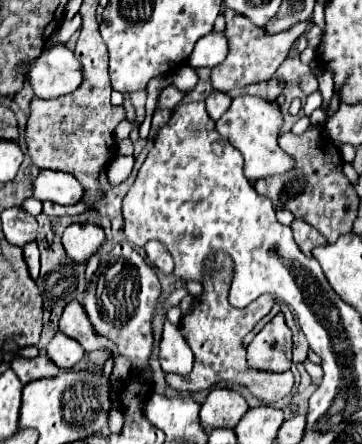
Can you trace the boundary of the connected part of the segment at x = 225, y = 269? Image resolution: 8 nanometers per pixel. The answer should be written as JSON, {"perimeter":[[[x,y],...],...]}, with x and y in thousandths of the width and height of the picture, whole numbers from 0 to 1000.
{"perimeter":[[[602,570],[586,592],[575,592],[575,606],[591,606],[591,615],[558,637],[564,642],[564,664],[536,673],[536,700],[514,709],[497,727],[497,745],[519,777],[536,791],[536,831],[525,845],[459,845],[459,863],[475,876],[492,881],[558,881],[575,876],[608,858],[635,858],[657,863],[691,876],[691,885],[729,903],[729,908],[762,908],[785,899],[807,872],[812,872],[812,845],[807,836],[785,840],[735,840],[735,836],[707,836],[691,831],[680,818],[680,786],[669,782],[669,759],[702,736],[713,718],[724,718],[757,687],[757,664],[724,664],[718,673],[696,678],[685,691],[657,696],[630,682],[630,646],[641,628],[641,588],[630,574]]]}

